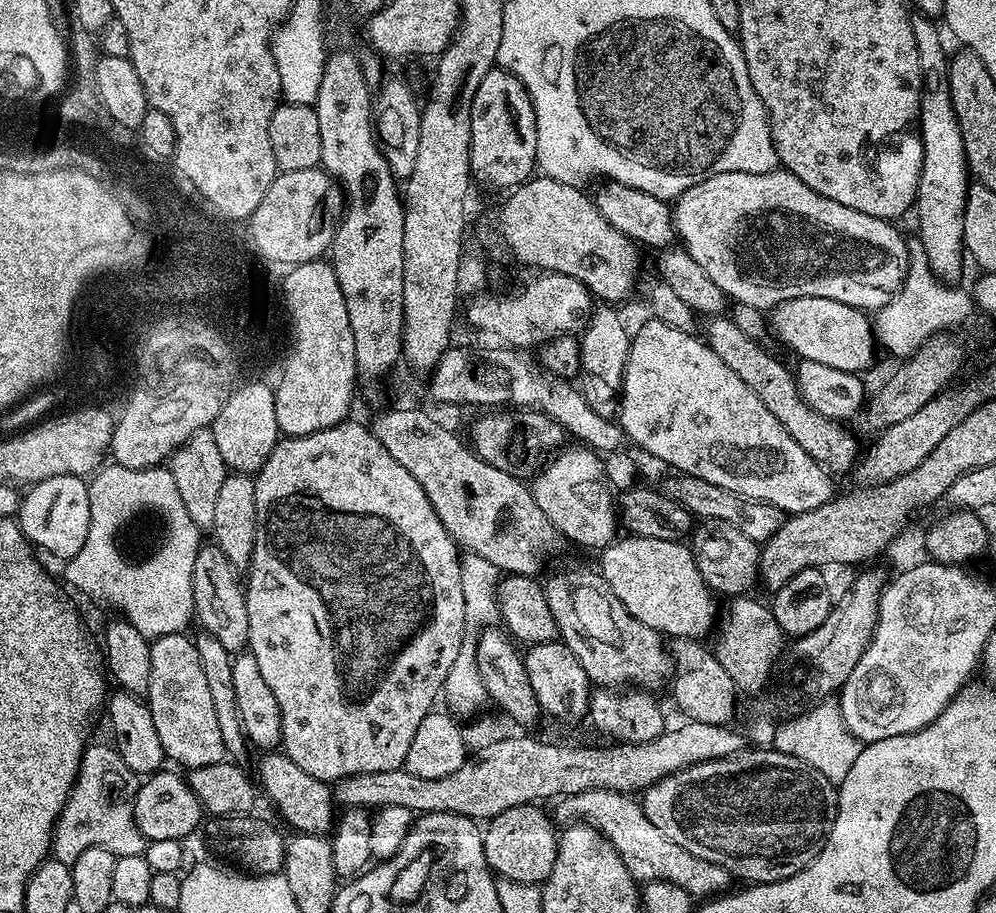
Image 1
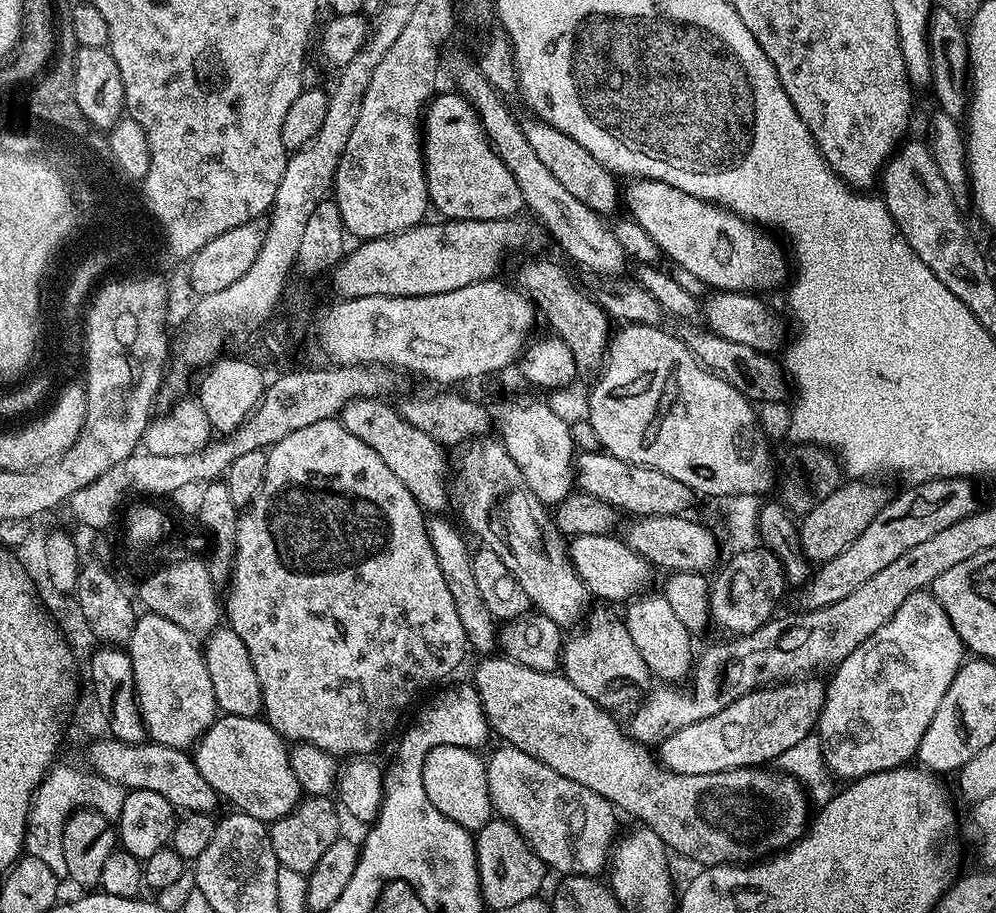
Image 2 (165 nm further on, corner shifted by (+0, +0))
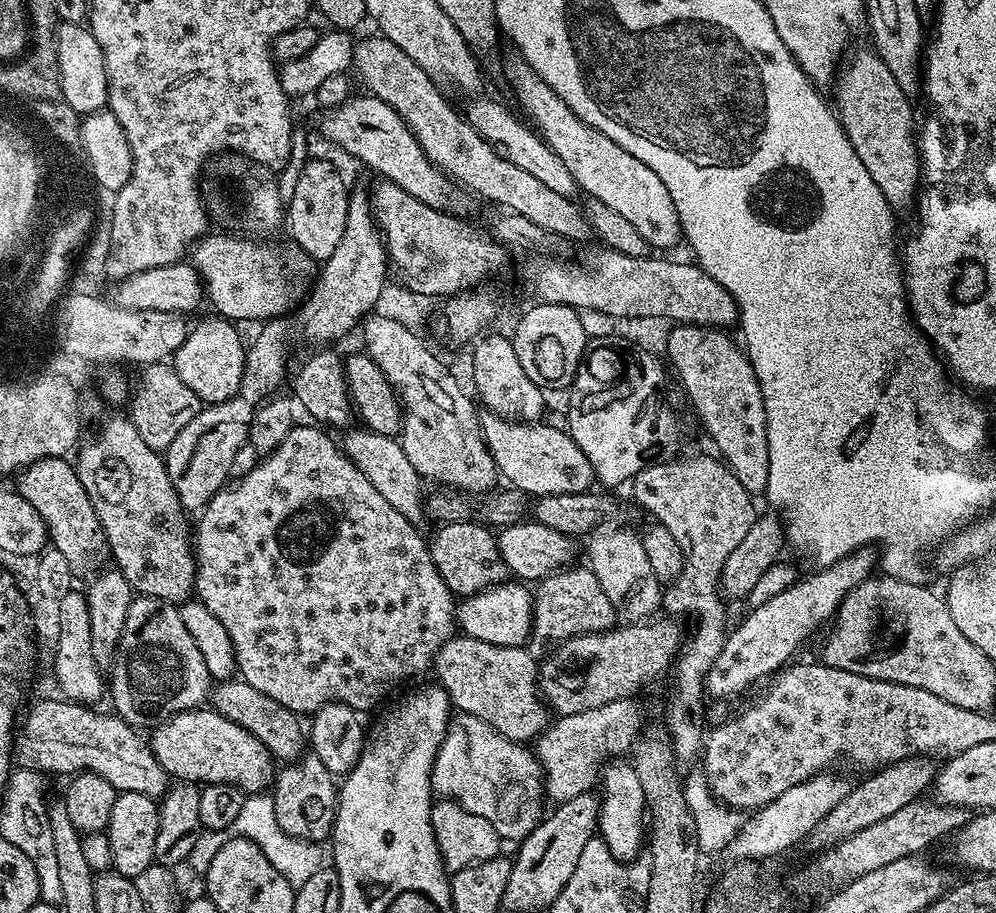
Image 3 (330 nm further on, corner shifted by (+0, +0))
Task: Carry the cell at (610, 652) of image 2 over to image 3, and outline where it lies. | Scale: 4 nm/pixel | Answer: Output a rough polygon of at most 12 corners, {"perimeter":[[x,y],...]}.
{"perimeter":[[587,566],[534,588],[540,648],[617,627],[616,607]]}

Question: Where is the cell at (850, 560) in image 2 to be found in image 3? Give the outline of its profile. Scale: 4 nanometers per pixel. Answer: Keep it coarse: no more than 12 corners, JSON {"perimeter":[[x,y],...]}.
{"perimeter":[[871,547],[797,579],[725,635],[707,695],[785,667],[877,571]]}

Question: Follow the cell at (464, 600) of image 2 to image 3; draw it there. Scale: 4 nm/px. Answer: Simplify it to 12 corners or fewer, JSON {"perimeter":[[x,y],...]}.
{"perimeter":[[365,428],[344,453],[394,510],[426,518],[424,480],[401,441]]}

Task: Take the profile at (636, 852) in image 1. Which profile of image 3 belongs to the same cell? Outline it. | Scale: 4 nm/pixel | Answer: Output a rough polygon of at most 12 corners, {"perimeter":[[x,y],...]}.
{"perimeter":[[453,715],[432,790],[519,842],[545,815],[531,747]]}

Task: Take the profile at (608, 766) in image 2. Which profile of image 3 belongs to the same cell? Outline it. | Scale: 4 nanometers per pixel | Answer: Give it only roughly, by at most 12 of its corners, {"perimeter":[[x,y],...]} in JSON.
{"perimeter":[[457,634],[435,679],[516,744],[550,723],[527,647]]}

